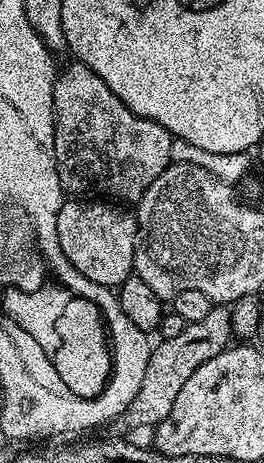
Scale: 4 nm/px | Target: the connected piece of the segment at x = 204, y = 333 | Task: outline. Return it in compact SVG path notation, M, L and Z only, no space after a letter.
M216 304L198 323L187 324L181 335L173 335L160 340L152 348L149 355L149 367L145 367L145 379L141 391L133 399L133 403L123 412L121 421L131 429L139 429L142 425L154 427L169 415L173 402L177 399L181 387L201 363L209 363L213 355L221 355L232 344L233 334L231 332L231 311L226 304Z

